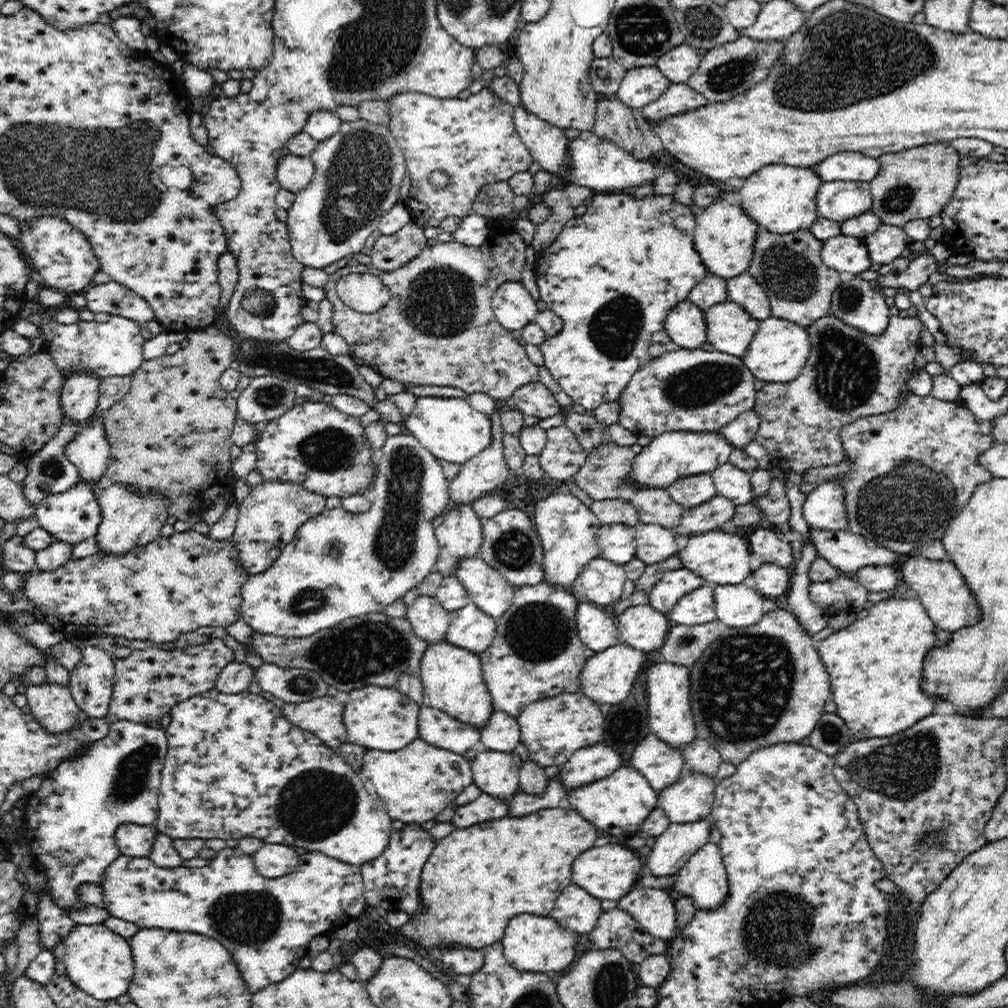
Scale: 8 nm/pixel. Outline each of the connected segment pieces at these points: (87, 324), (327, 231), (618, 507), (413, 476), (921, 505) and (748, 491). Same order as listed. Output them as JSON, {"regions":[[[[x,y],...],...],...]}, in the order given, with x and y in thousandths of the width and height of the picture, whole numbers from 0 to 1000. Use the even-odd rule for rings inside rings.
{"regions":[[[[49,313],[40,316],[38,334],[42,334],[41,349],[46,349],[56,360],[56,366],[65,377],[75,370],[87,370],[95,376],[112,373],[130,373],[144,358],[141,354],[141,345],[145,335],[141,334],[139,321],[121,315],[110,313],[106,319],[78,317],[73,321],[59,320],[56,313]]],[[[361,118],[352,120],[339,120],[335,131],[323,137],[323,139],[315,140],[312,149],[308,153],[311,162],[313,163],[313,171],[311,179],[300,189],[294,191],[294,197],[290,206],[286,209],[286,219],[283,220],[289,243],[289,250],[296,260],[302,264],[310,264],[310,266],[318,266],[331,262],[337,256],[343,256],[348,252],[357,251],[362,245],[364,236],[371,228],[375,228],[375,221],[385,208],[388,208],[394,201],[396,196],[396,188],[399,185],[399,180],[404,175],[403,160],[399,148],[395,145],[389,130],[381,123],[373,123]]],[[[613,495],[586,496],[583,501],[587,508],[593,513],[597,521],[600,520],[622,520],[631,522],[633,520],[633,507],[627,500]]],[[[403,428],[386,433],[380,443],[373,454],[374,470],[371,484],[367,489],[368,503],[363,508],[351,510],[339,505],[339,503],[335,503],[322,505],[318,511],[311,512],[310,515],[305,516],[298,522],[292,531],[292,536],[282,543],[278,552],[274,554],[274,558],[265,566],[248,571],[241,579],[238,587],[239,610],[251,625],[258,629],[269,629],[284,633],[302,633],[325,624],[344,613],[356,612],[365,608],[381,608],[386,599],[389,599],[392,595],[399,594],[407,585],[415,584],[421,573],[431,567],[432,560],[436,555],[437,539],[435,538],[429,516],[434,512],[440,511],[447,504],[445,476],[433,454],[417,440],[413,434]]],[[[902,391],[899,397],[893,400],[891,405],[878,410],[852,415],[836,423],[832,428],[833,438],[835,438],[835,443],[839,451],[837,458],[841,457],[844,460],[840,468],[827,473],[827,478],[831,479],[837,485],[837,503],[839,503],[839,513],[841,513],[841,520],[838,526],[870,538],[877,544],[893,550],[905,551],[922,536],[934,536],[937,530],[938,530],[938,526],[939,525],[940,519],[956,504],[957,499],[964,492],[966,484],[970,480],[980,478],[985,473],[974,461],[970,461],[970,452],[984,444],[984,442],[987,442],[986,434],[984,434],[984,417],[968,418],[968,414],[964,412],[962,406],[958,404],[957,399],[954,397],[938,399],[927,395],[925,392],[915,394]]],[[[723,456],[705,468],[711,490],[725,496],[730,502],[744,499],[748,492],[745,468],[728,462]]]]}

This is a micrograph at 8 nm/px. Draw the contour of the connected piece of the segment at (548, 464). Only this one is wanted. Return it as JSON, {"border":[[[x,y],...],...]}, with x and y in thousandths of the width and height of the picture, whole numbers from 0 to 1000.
{"border":[[[562,422],[543,427],[541,444],[533,452],[540,472],[563,478],[583,454],[567,426]]]}

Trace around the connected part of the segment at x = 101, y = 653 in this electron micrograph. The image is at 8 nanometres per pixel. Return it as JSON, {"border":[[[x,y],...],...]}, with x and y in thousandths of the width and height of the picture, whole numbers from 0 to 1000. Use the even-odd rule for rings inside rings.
{"border":[[[87,641],[80,645],[80,655],[69,666],[70,690],[75,695],[77,703],[85,707],[86,714],[103,714],[107,710],[111,687],[113,687],[114,654],[108,647],[97,641]]]}

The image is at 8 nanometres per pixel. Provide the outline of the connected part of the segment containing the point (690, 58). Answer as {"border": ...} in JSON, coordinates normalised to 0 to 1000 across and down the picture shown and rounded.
{"border":[[[679,42],[655,56],[650,64],[667,82],[677,82],[690,73],[694,61],[695,56],[691,50]]]}

